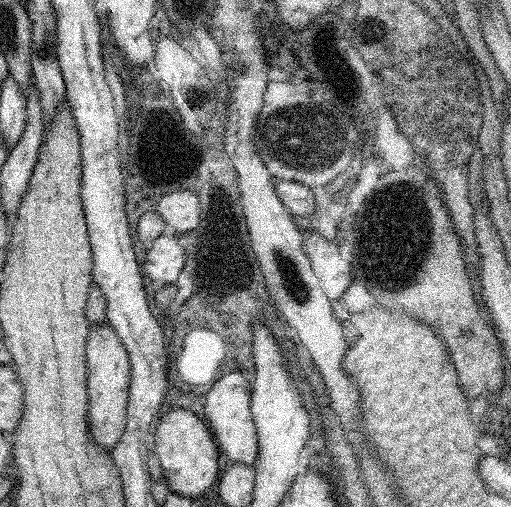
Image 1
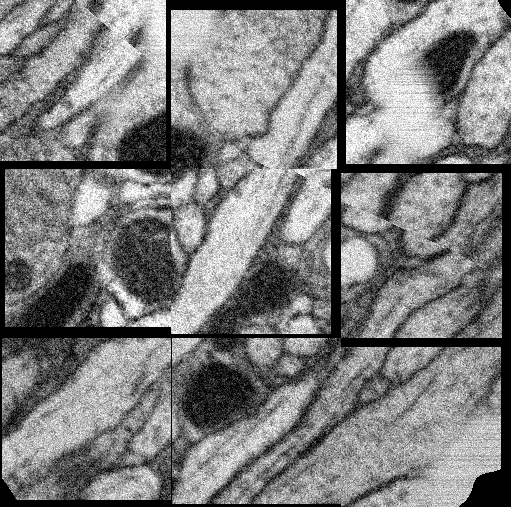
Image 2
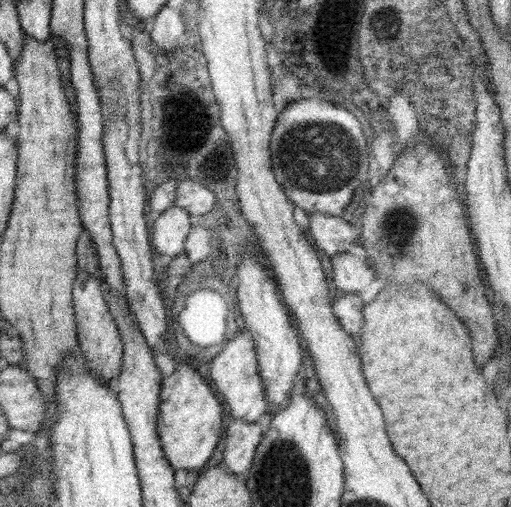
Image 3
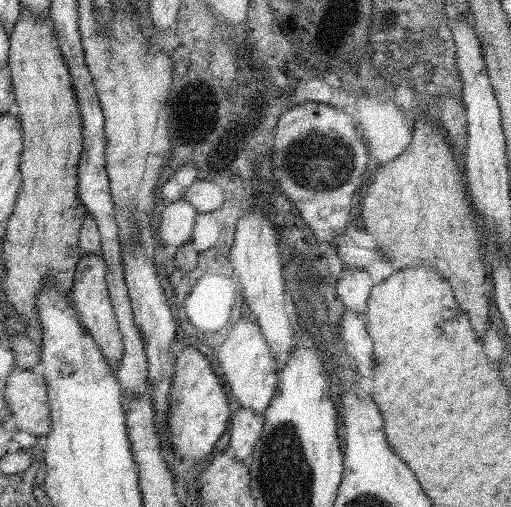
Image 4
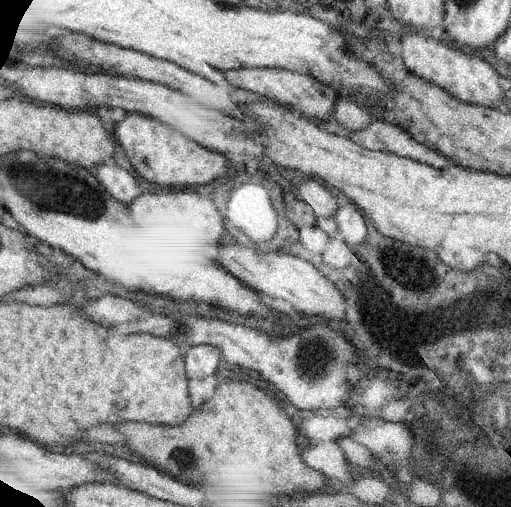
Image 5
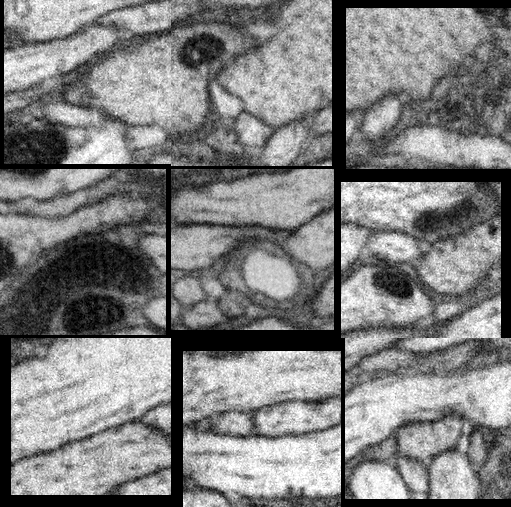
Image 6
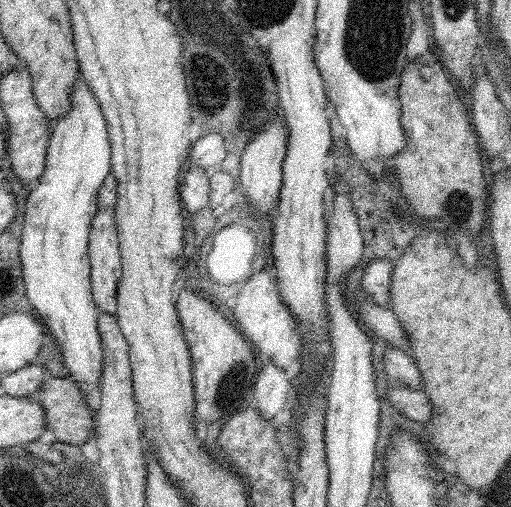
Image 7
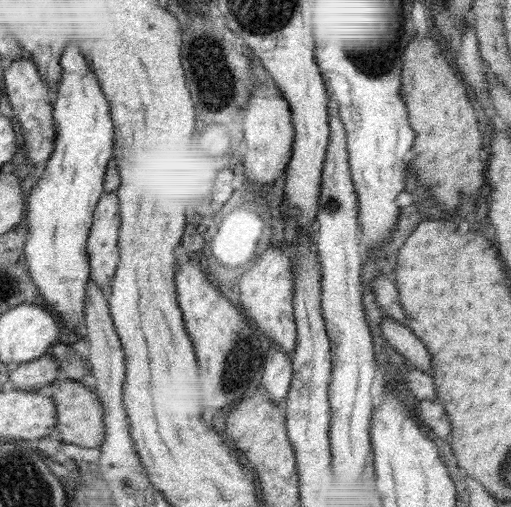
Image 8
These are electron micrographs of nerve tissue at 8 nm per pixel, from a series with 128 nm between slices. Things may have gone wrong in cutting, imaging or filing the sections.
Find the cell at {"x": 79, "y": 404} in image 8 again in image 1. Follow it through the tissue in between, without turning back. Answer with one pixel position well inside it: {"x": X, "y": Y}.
{"x": 5, "y": 395}

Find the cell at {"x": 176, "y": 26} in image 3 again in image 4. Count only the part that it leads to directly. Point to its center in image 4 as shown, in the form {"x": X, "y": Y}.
{"x": 164, "y": 7}

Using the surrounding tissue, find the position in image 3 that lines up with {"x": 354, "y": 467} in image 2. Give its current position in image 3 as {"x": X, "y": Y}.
{"x": 35, "y": 216}

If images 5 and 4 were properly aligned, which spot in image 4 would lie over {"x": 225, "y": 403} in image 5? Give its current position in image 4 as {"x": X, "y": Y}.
{"x": 397, "y": 223}

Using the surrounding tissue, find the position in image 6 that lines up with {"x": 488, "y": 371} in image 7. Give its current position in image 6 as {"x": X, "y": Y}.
{"x": 359, "y": 20}

